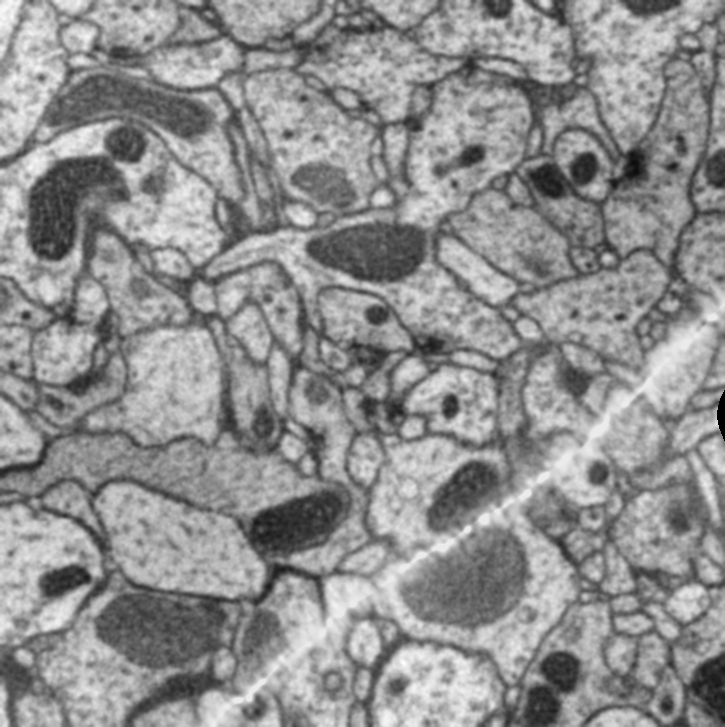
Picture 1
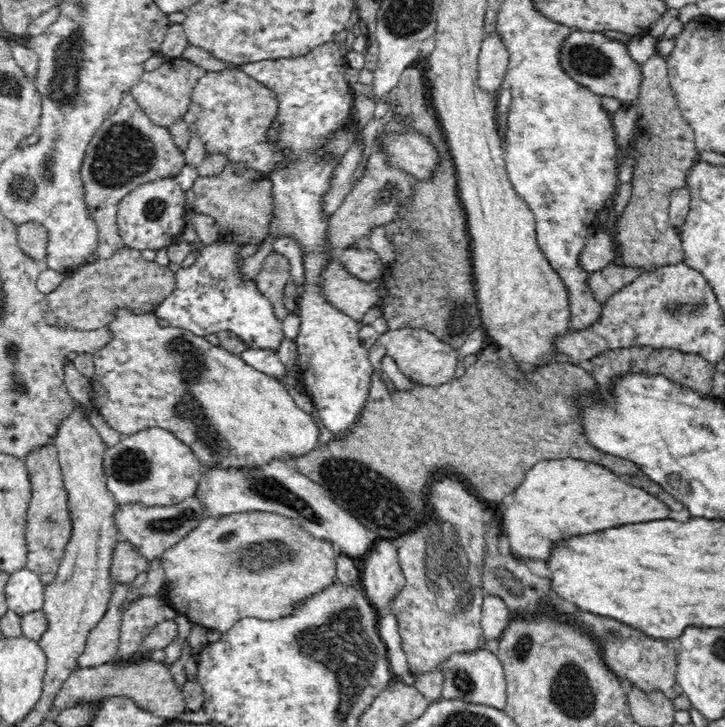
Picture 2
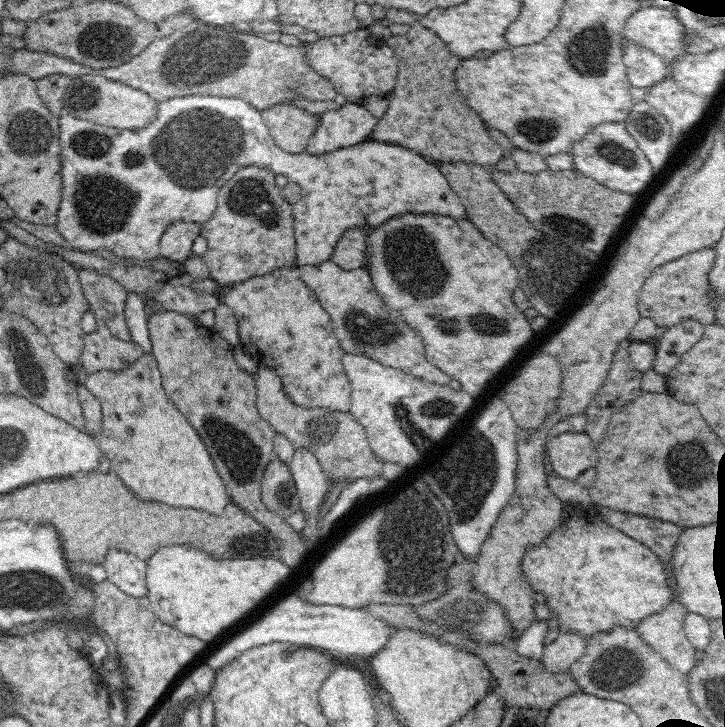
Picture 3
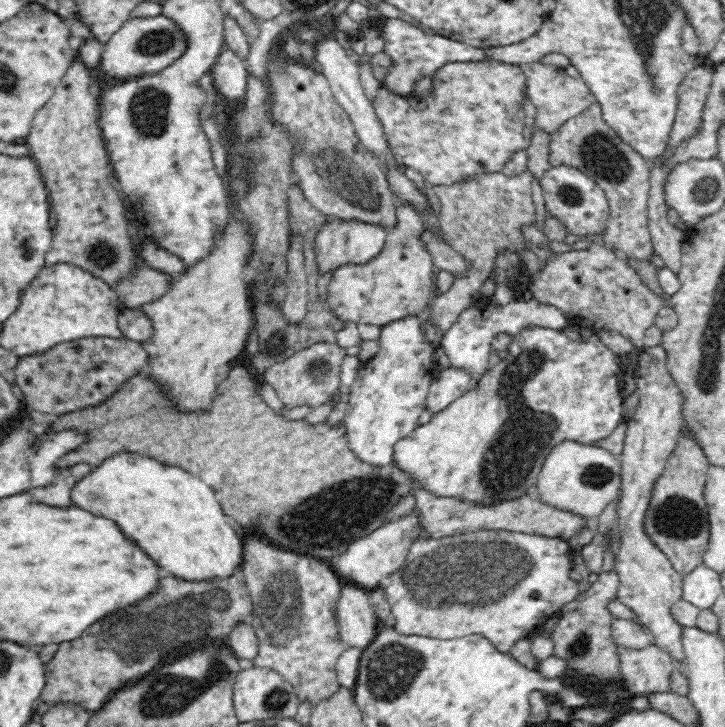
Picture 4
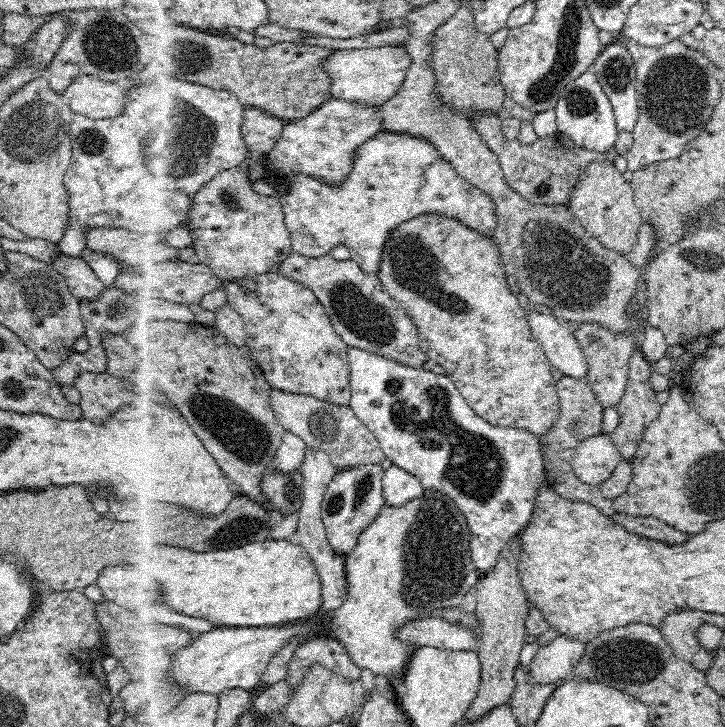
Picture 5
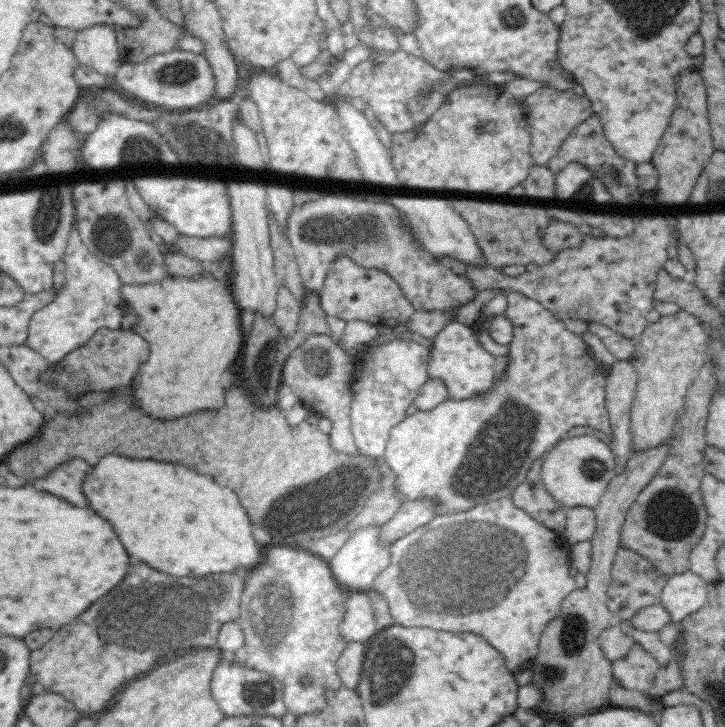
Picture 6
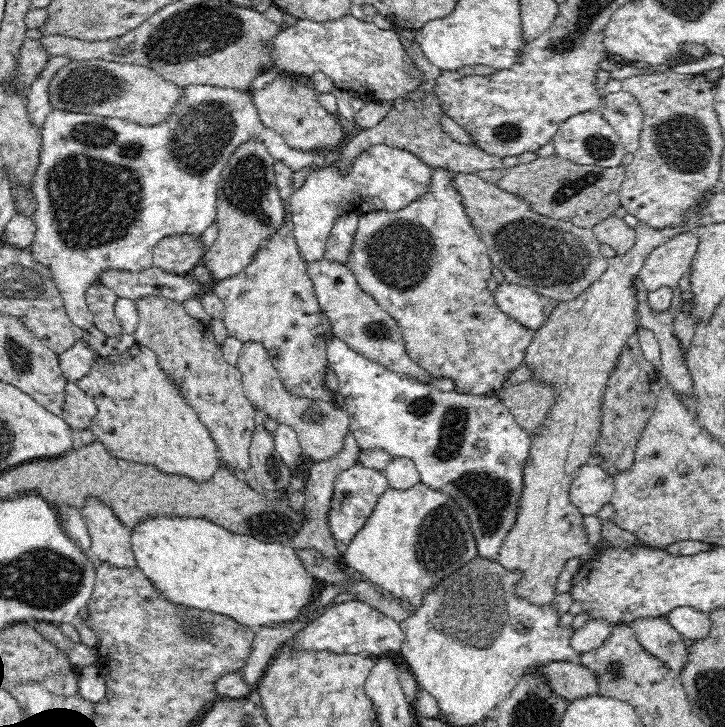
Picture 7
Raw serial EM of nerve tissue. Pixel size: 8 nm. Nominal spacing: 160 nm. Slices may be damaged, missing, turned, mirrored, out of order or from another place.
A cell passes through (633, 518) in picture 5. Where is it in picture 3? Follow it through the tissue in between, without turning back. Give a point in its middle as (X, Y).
(659, 536)

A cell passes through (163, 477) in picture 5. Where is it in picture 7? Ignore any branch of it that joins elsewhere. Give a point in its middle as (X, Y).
(142, 414)

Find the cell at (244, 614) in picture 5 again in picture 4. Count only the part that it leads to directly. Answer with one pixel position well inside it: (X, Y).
(180, 520)

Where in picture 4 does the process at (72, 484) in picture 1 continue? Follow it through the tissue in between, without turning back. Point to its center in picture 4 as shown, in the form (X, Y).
(58, 494)

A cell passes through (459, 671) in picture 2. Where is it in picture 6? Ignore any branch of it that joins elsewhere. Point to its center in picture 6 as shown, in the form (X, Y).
(238, 690)

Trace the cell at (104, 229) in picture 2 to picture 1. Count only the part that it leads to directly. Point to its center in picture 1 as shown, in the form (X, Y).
(557, 111)

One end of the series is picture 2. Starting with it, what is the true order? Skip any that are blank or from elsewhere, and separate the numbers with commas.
2, 4, 6, 1, 7, 3, 5

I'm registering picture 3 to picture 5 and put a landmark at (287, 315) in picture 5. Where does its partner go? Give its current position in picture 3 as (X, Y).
(290, 328)

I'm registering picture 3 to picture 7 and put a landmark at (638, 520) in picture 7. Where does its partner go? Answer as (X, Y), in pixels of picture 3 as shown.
(619, 497)

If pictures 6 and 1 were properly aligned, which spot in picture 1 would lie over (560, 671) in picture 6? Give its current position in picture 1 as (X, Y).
(565, 672)

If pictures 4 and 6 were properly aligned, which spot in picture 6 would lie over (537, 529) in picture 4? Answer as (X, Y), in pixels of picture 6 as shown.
(532, 518)

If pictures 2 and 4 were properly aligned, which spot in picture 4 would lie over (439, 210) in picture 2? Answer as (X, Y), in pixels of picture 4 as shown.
(296, 201)

